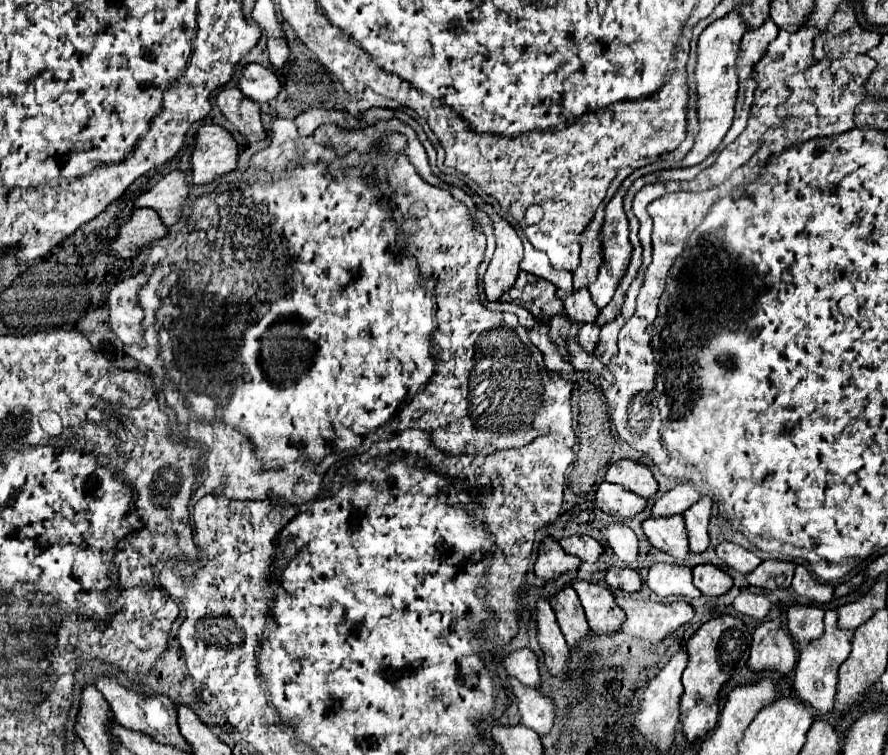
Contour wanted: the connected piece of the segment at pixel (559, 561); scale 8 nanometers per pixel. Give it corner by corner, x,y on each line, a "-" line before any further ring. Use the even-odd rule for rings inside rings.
544,538
540,548
538,548
536,562
534,562
534,574
540,582
546,582
546,580
552,580
566,570
578,568
578,564
580,564
578,560
580,560
578,556
566,554
562,550
562,546
558,546
556,540

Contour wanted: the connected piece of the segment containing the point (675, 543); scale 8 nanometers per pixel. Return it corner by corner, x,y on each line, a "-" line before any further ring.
650,516
642,522
642,530
648,536
650,544
658,550
668,552
674,558
686,558
688,554
688,542
686,542
686,530
682,516
666,516
666,518
656,518

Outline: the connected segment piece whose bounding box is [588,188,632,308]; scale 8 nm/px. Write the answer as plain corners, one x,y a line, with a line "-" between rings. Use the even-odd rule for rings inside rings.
620,188
614,194
614,198
608,202
606,218
600,230
604,260
596,280
588,286
598,308
604,308
610,302
614,288
620,282
632,252
632,246
628,240
628,218
622,208
622,196
624,196
624,188

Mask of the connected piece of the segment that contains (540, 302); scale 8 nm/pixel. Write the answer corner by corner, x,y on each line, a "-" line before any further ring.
520,272
516,284
510,288
508,294
514,304
528,308
538,320
546,318
546,322
564,308
562,300
556,298
556,286
534,274

